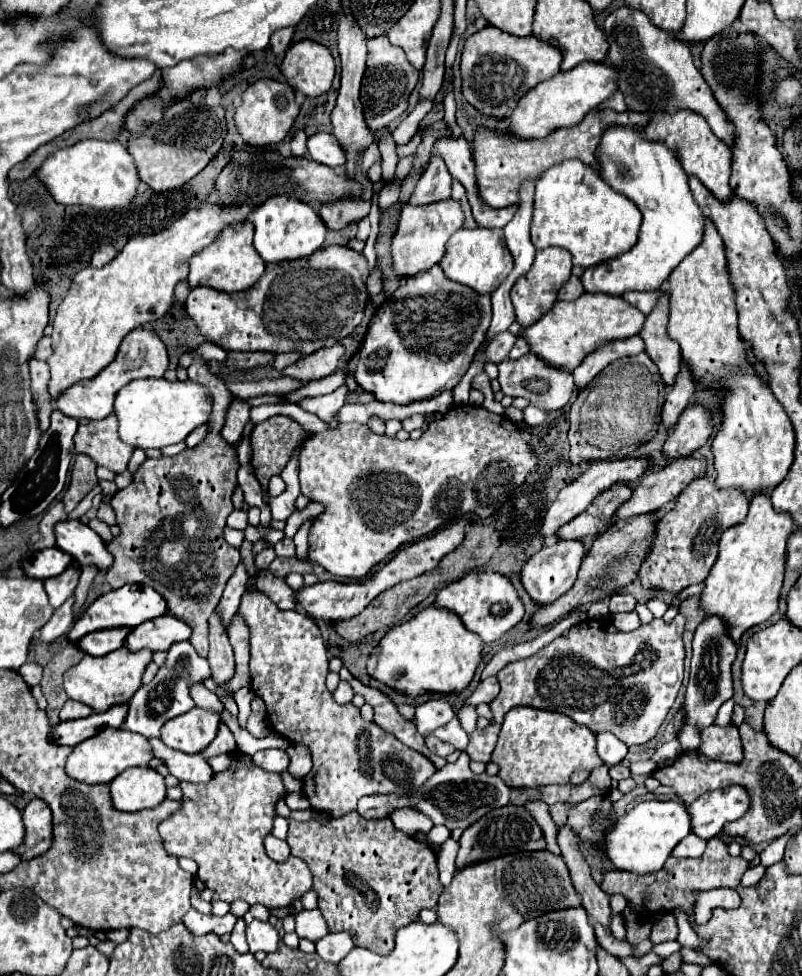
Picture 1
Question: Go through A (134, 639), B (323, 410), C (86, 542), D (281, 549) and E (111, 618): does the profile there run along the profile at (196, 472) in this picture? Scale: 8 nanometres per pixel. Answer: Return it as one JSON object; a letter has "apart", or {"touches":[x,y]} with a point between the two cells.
{"A":{"touches":[184,622]},"B":"apart","C":{"touches":[112,556]},"D":"apart","E":{"touches":[150,586]}}

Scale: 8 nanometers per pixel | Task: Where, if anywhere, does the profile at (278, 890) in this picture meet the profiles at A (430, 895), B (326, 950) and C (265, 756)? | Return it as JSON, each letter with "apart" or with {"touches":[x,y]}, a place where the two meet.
{"A":{"touches":[306,866]},"B":"apart","C":{"touches":[266,770]}}

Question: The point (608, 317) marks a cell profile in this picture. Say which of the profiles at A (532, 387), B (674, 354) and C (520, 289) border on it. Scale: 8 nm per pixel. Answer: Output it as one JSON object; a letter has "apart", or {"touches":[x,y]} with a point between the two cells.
{"A":{"touches":[549,364]},"B":{"touches":[642,323]},"C":{"touches":[541,316]}}

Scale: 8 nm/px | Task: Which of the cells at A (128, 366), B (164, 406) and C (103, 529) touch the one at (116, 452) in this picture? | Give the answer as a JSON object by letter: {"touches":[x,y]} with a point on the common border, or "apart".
{"A":{"touches":[102,418]},"B":{"touches":[118,433]},"C":"apart"}

